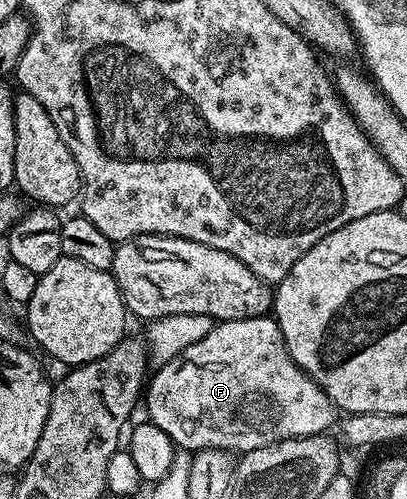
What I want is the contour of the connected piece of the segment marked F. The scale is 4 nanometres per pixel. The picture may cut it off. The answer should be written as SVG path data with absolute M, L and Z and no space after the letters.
M273 316L237 317L234 321L217 322L214 329L208 331L208 335L204 335L204 339L200 339L196 343L184 347L181 353L173 354L169 359L163 361L166 362L159 367L158 374L156 374L155 377L153 374L153 376L149 378L148 384L144 389L144 398L146 397L146 413L150 416L147 417L149 424L160 427L160 431L167 433L170 440L174 442L179 450L229 451L231 454L235 453L234 455L241 455L256 451L260 447L268 447L272 443L283 441L284 439L292 439L293 437L312 437L323 434L326 431L324 429L328 428L334 421L334 413L336 414L334 402L331 401L329 395L290 358L290 353L287 351L284 342L282 342L282 332L280 331L280 327Z

